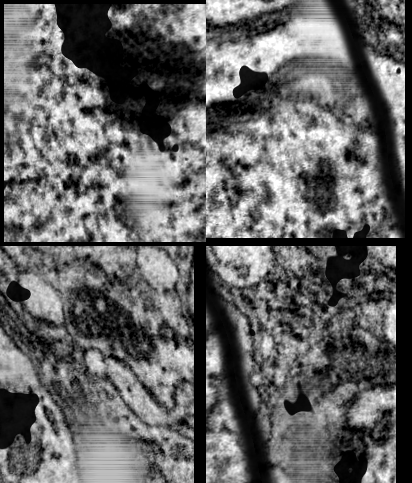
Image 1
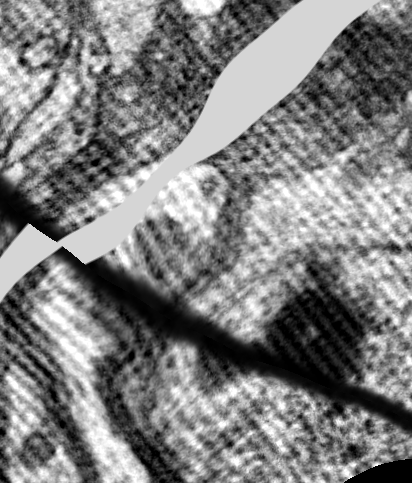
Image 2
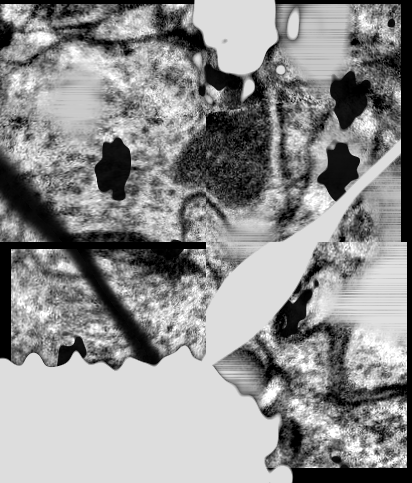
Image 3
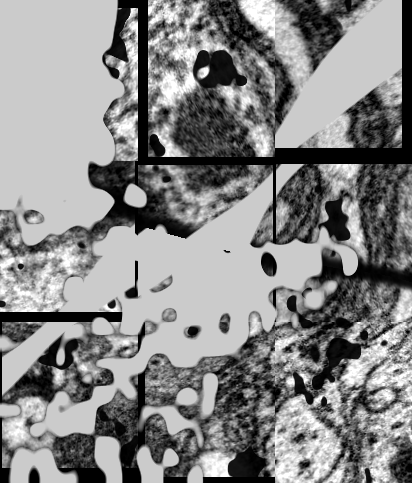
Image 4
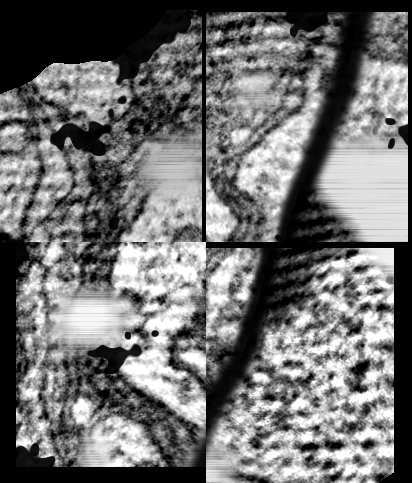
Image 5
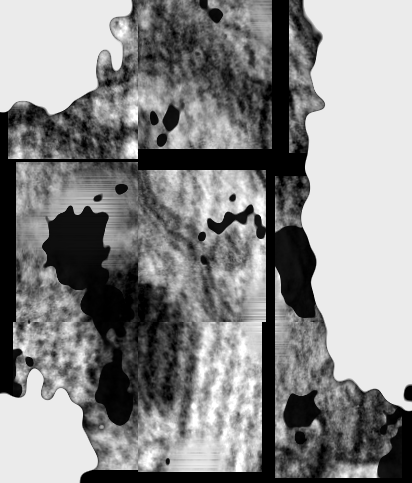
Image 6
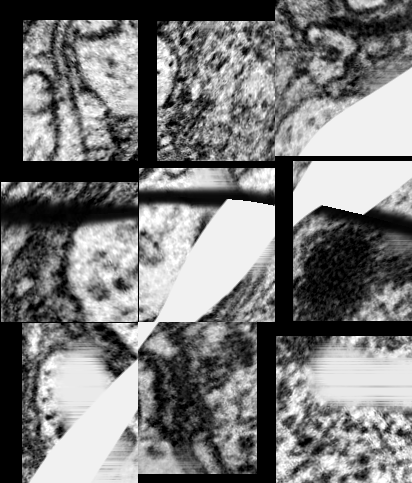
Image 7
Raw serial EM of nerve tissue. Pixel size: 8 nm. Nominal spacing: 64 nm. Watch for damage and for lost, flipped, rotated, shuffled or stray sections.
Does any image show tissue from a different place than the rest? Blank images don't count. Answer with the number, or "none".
3

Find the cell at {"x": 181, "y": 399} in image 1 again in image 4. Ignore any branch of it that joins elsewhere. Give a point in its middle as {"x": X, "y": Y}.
{"x": 378, "y": 400}

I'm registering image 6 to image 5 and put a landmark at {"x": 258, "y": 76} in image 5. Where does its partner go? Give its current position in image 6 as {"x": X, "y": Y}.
{"x": 318, "y": 368}

